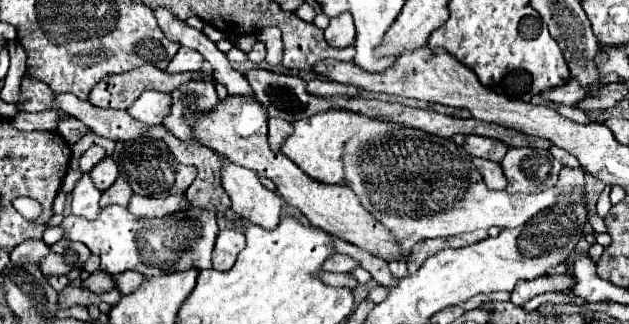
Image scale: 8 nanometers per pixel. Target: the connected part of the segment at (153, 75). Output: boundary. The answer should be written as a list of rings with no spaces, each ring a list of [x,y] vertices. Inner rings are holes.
[[[139,67],[127,73],[109,75],[103,79],[103,83],[97,83],[89,95],[89,101],[97,107],[113,107],[113,109],[125,109],[129,107],[143,91],[163,91],[171,93],[179,85],[187,81],[199,81],[205,79],[203,71],[189,71],[187,75],[169,75],[157,67]]]

